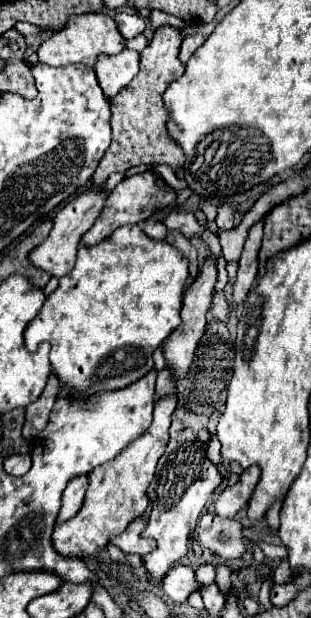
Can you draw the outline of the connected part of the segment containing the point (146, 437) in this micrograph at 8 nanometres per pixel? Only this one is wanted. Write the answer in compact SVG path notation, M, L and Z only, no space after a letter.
M176 395L158 397L154 403L154 419L152 425L140 435L140 439L132 441L112 463L104 463L88 473L88 491L82 509L70 521L56 525L52 543L56 551L66 557L92 557L102 551L112 535L120 535L128 523L142 517L148 507L146 489L154 477L156 463L162 457L168 443L168 429L172 423L172 413L177 406Z

